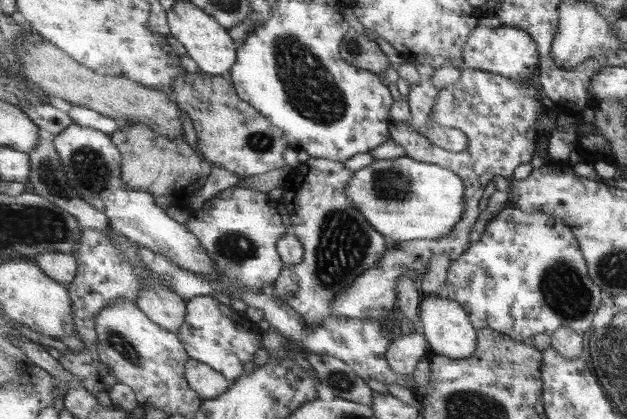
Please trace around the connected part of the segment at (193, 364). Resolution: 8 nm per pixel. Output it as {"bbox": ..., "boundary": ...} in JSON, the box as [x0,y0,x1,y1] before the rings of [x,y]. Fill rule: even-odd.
{"bbox":[186,358,233,399],"boundary":[[[194,358],[188,360],[186,378],[193,390],[196,390],[203,399],[220,397],[228,392],[229,387],[233,384],[233,381],[227,380],[224,374]]]}

